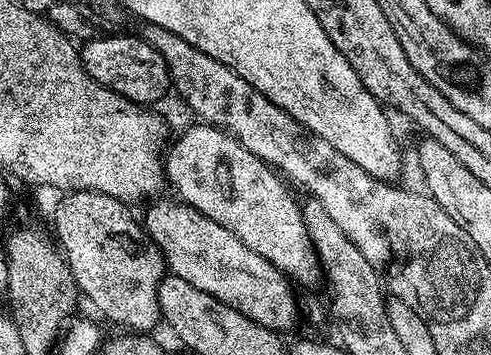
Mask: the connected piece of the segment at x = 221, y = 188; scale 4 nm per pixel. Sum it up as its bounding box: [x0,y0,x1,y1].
[164,121,322,287]

